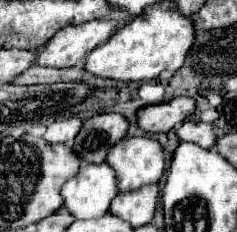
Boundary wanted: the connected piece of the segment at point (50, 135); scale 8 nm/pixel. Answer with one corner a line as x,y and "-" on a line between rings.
72,116
68,120
58,120
52,126
48,126
48,132
44,134
44,140
50,142
62,142
62,144
72,144
76,134
80,132
84,120
80,116

